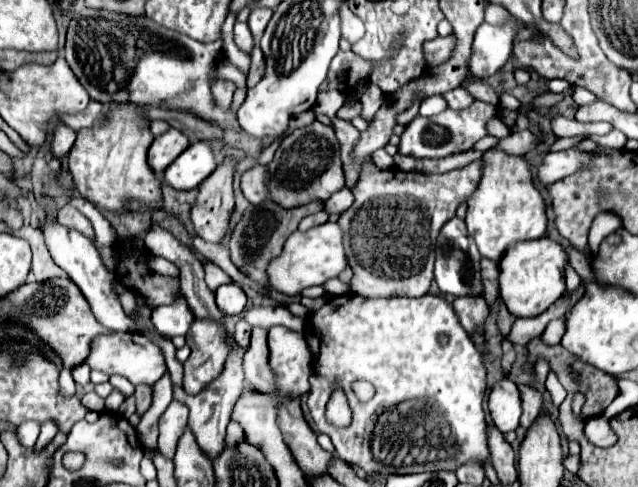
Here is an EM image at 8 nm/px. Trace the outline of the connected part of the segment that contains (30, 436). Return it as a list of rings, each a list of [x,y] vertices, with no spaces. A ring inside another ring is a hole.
[[[26,422],[26,424],[22,424],[18,430],[16,430],[16,434],[18,434],[18,440],[24,444],[24,446],[28,446],[28,448],[32,448],[34,444],[36,444],[36,438],[38,438],[38,424],[36,422]]]

